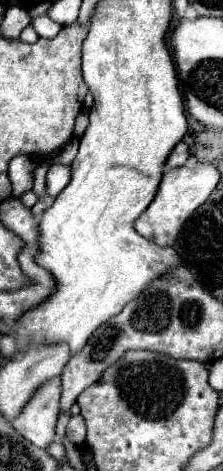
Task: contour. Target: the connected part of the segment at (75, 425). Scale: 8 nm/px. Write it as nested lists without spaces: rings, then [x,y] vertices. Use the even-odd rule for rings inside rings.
[[[72,416],[70,418],[66,436],[76,446],[82,446],[84,444],[84,440],[86,440],[86,424],[84,424],[84,418],[82,416]]]

